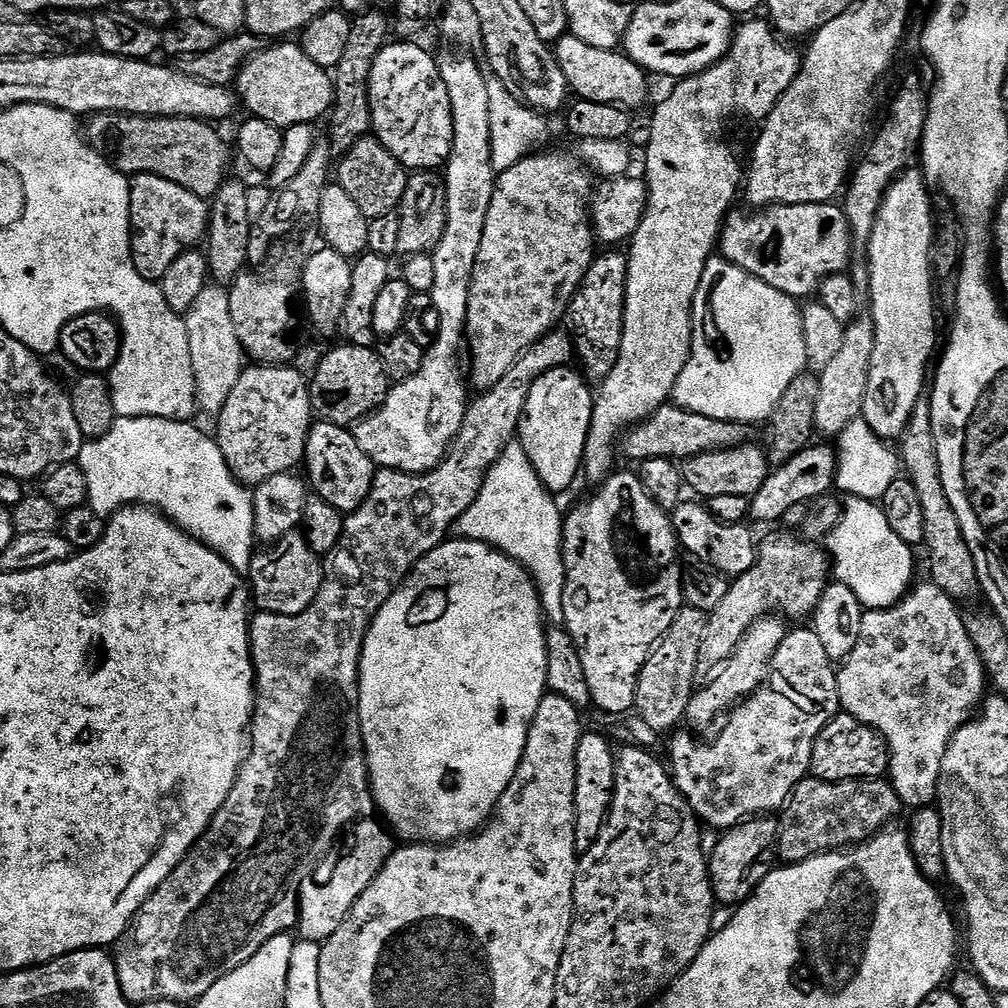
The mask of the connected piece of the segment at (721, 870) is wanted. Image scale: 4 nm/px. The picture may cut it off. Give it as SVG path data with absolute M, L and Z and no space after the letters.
M753 818L743 820L741 824L735 824L734 827L727 829L721 835L724 837L713 848L710 848L710 855L707 857L708 875L712 878L712 893L716 896L717 905L739 906L756 893L758 885L769 876L777 863L776 843L778 842L779 833L780 826L775 819Z

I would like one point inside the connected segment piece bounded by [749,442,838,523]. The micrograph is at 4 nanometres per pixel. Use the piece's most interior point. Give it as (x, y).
(811, 474)

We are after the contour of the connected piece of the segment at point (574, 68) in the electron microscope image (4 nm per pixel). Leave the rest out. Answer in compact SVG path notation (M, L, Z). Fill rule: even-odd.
M571 34L557 40L554 51L558 66L562 66L562 74L566 74L569 89L579 99L618 104L629 110L640 108L647 102L649 73L639 68L623 51L598 50L598 46L586 46L582 38L574 38Z

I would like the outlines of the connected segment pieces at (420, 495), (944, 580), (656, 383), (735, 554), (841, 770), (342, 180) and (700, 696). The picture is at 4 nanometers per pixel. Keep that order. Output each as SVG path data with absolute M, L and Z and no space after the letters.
M560 331L549 332L533 348L527 348L518 358L518 362L514 362L514 366L510 366L510 370L500 382L490 389L481 391L480 397L477 400L475 397L469 403L462 430L453 440L448 455L437 463L440 464L437 468L429 467L419 474L400 472L397 468L382 468L377 471L366 502L362 502L362 506L358 506L358 510L349 512L344 517L342 538L336 549L329 552L323 561L324 584L318 590L318 594L309 608L302 614L294 614L293 616L257 611L251 617L252 665L256 667L256 708L252 711L248 755L244 757L244 764L240 768L238 778L234 782L226 802L212 820L212 824L202 834L199 842L188 851L183 862L170 874L170 878L166 878L166 882L162 882L162 886L158 886L158 890L154 890L154 894L150 894L148 901L136 913L136 919L132 921L127 933L121 936L118 941L118 947L115 949L117 952L114 952L116 973L118 974L118 982L122 986L122 994L132 1005L140 1006L149 1000L174 1000L180 1006L184 1006L187 1000L195 1002L200 999L202 994L206 994L206 990L210 990L210 986L214 986L214 982L218 982L218 978L230 974L230 970L242 966L242 962L254 958L254 954L258 954L258 950L262 950L262 946L266 946L266 942L270 942L270 938L291 933L298 924L300 887L304 879L310 875L321 857L341 839L342 833L349 825L355 821L371 817L377 811L376 801L372 795L372 782L368 778L368 756L364 753L364 739L360 725L360 655L364 649L364 639L368 633L368 627L372 625L373 618L390 598L390 594L394 594L397 588L403 584L408 573L412 571L412 567L426 554L430 554L430 550L434 550L439 544L449 539L450 533L456 527L456 520L462 518L462 514L466 510L470 510L470 506L474 506L474 502L486 482L488 471L494 466L494 462L498 462L498 458L504 453L506 446L517 439L520 418L526 406L526 398L530 394L530 386L534 386L534 382L538 378L542 378L542 374L546 374L551 368L567 368L573 363L573 337L567 331L564 331L565 333Z
M921 398L917 402L914 414L898 441L898 456L902 461L906 479L912 483L914 490L918 490L918 500L922 502L922 514L926 522L922 548L923 551L928 551L928 568L932 571L931 583L937 584L957 602L979 597L982 589L974 554L970 554L970 546L962 534L958 514L954 514L954 506L950 506L950 498L946 498L946 486L942 486L940 463L934 446L932 405L927 399Z
M748 18L744 25L735 29L732 37L732 47L727 56L705 72L699 72L697 76L685 76L683 80L675 85L676 89L661 102L656 108L656 113L652 116L652 133L648 136L648 153L644 156L644 172L646 183L648 186L648 205L644 211L642 222L638 226L638 230L633 234L630 241L630 247L627 249L628 257L628 281L626 282L626 310L624 311L624 333L622 334L622 346L618 354L618 362L614 362L614 370L610 370L610 374L599 385L598 391L594 396L592 405L592 425L588 431L588 441L584 447L584 463L582 465L583 475L589 476L595 482L603 482L613 475L616 464L616 452L618 456L618 445L621 443L622 437L627 433L628 429L633 428L635 424L641 424L646 418L650 418L662 405L669 403L674 386L678 382L678 378L682 374L682 370L686 366L686 362L692 353L692 307L694 306L694 298L698 286L702 282L702 274L706 270L708 261L713 259L714 253L718 248L720 238L720 230L724 226L726 217L729 215L732 203L736 200L736 187L742 184L742 164L736 161L736 156L732 153L730 145L724 141L724 131L728 128L728 120L732 120L735 116L749 116L752 120L763 122L774 110L774 106L778 102L778 98L782 98L782 94L786 94L786 90L790 86L790 82L794 82L794 78L800 73L801 53L795 52L791 48L791 43L785 42L778 35L775 28L767 19L752 20L756 18Z
M685 499L670 513L679 547L683 551L685 548L689 557L700 560L722 576L738 578L746 574L746 570L754 566L758 551L757 537L752 537L749 525L722 522L713 514L711 507L704 505L703 508L702 505L695 504L700 502L692 500Z
M837 714L818 734L812 751L811 775L818 780L879 780L890 772L892 755L888 752L888 744L884 735L866 726L866 722L858 722L858 718L847 714Z
M372 134L365 136L346 155L339 157L334 172L342 190L354 198L354 206L358 206L358 210L362 210L362 214L369 220L399 209L409 175L409 169L400 164L398 158L394 158L394 154L390 154L390 150L386 150L386 146L382 146L382 142Z
M775 615L764 616L758 622L754 622L754 626L746 632L732 657L720 665L715 675L705 683L709 684L705 688L704 685L697 687L690 698L686 717L687 723L693 724L693 726L691 725L693 729L710 727L716 719L719 721L725 713L747 700L753 692L757 692L766 683L774 654L778 650L778 646L782 646L782 642L790 631L789 625L786 626L783 623L787 624Z

